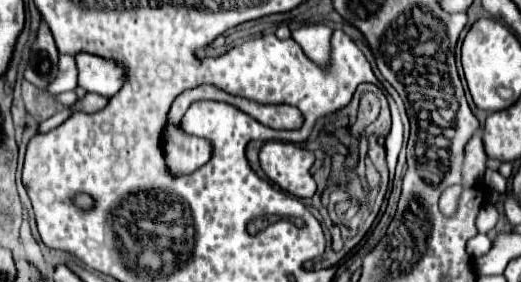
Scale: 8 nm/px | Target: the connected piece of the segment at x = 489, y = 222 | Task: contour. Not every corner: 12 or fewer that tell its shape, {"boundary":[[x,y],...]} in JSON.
{"boundary":[[482,205],[476,217],[478,233],[488,233],[498,221],[498,211]]}

